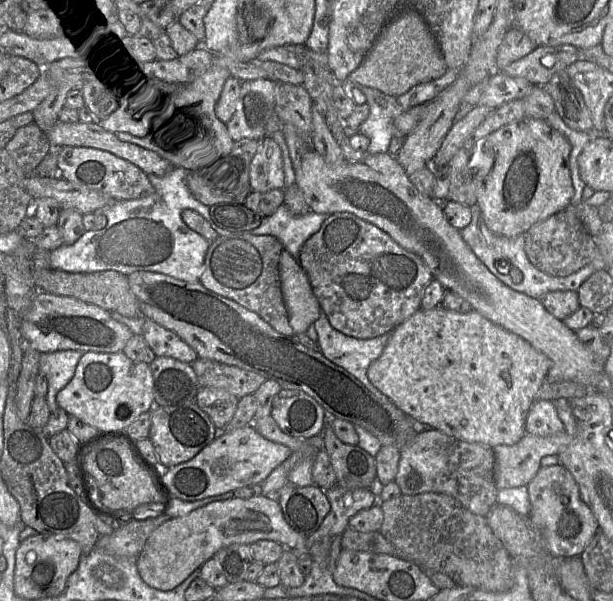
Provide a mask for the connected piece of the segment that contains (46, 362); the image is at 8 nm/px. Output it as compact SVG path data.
M77 350L41 353L39 371L43 372L48 380L46 400L51 412L59 407L56 396L73 378L82 355L83 352Z

